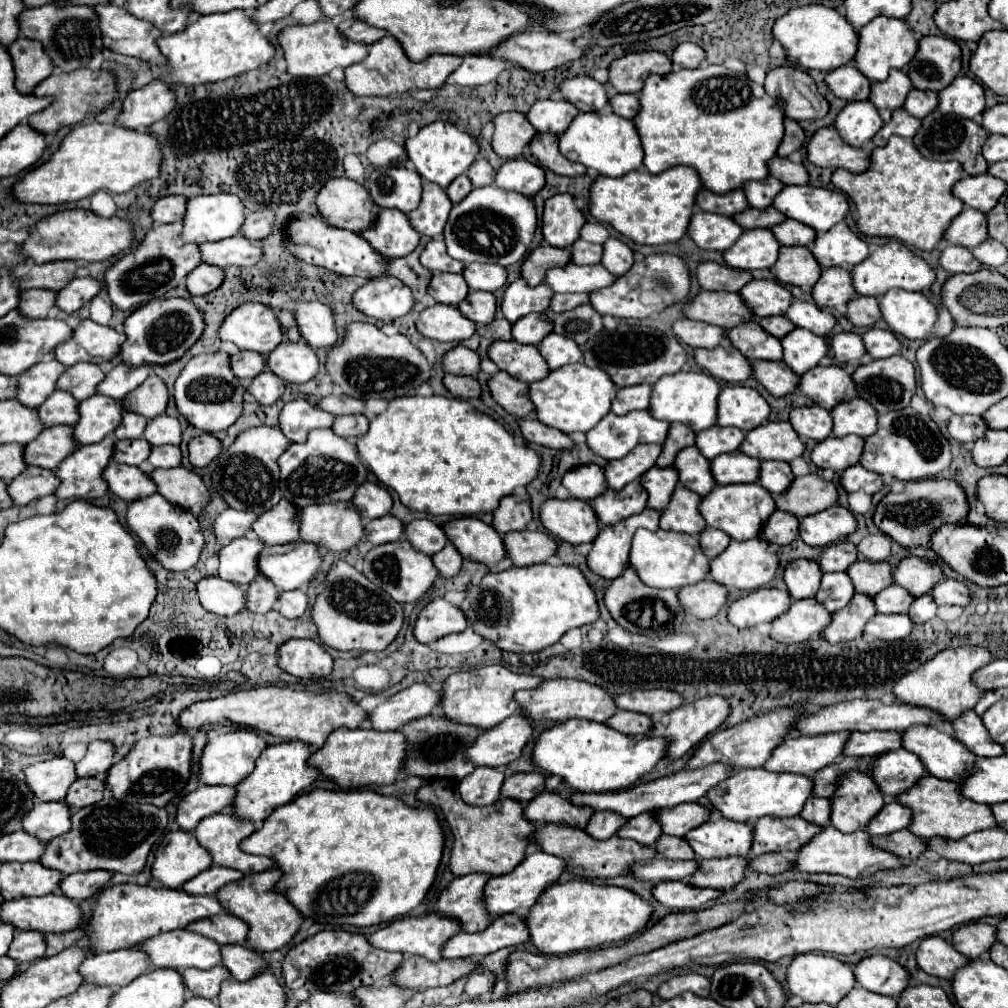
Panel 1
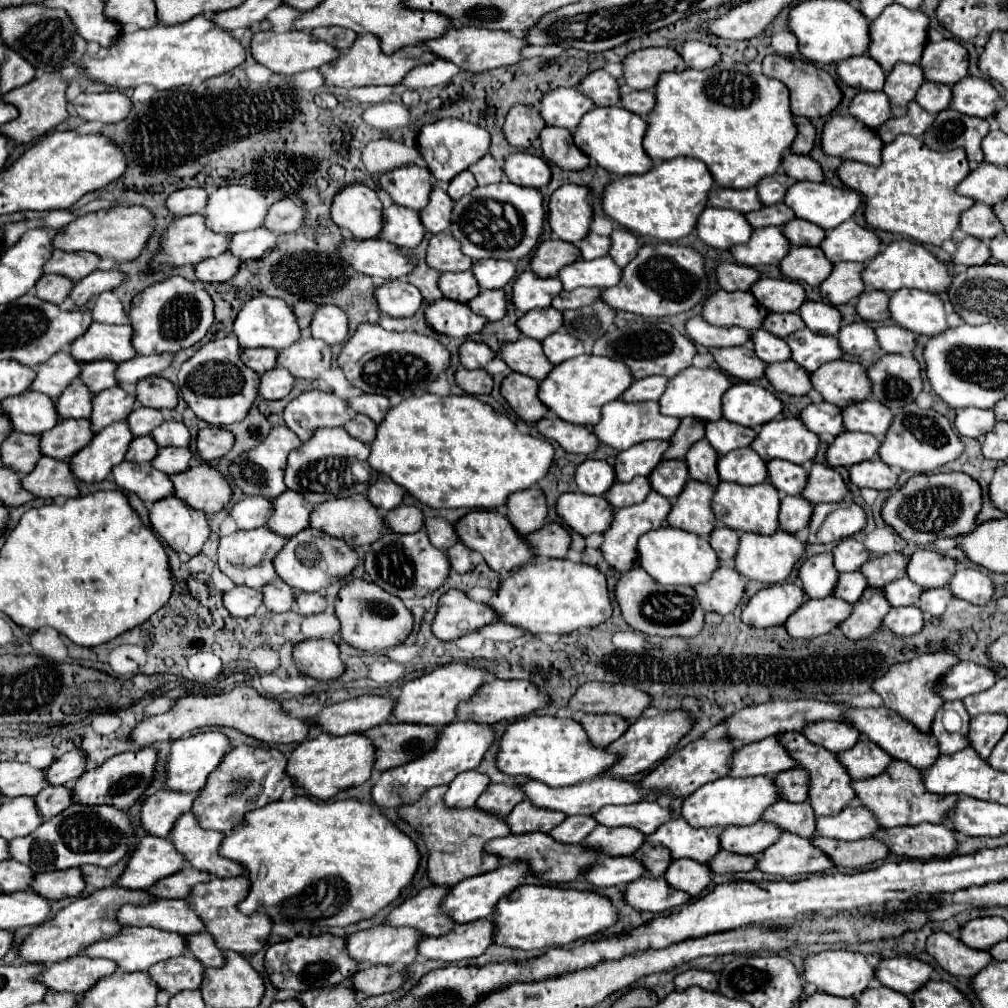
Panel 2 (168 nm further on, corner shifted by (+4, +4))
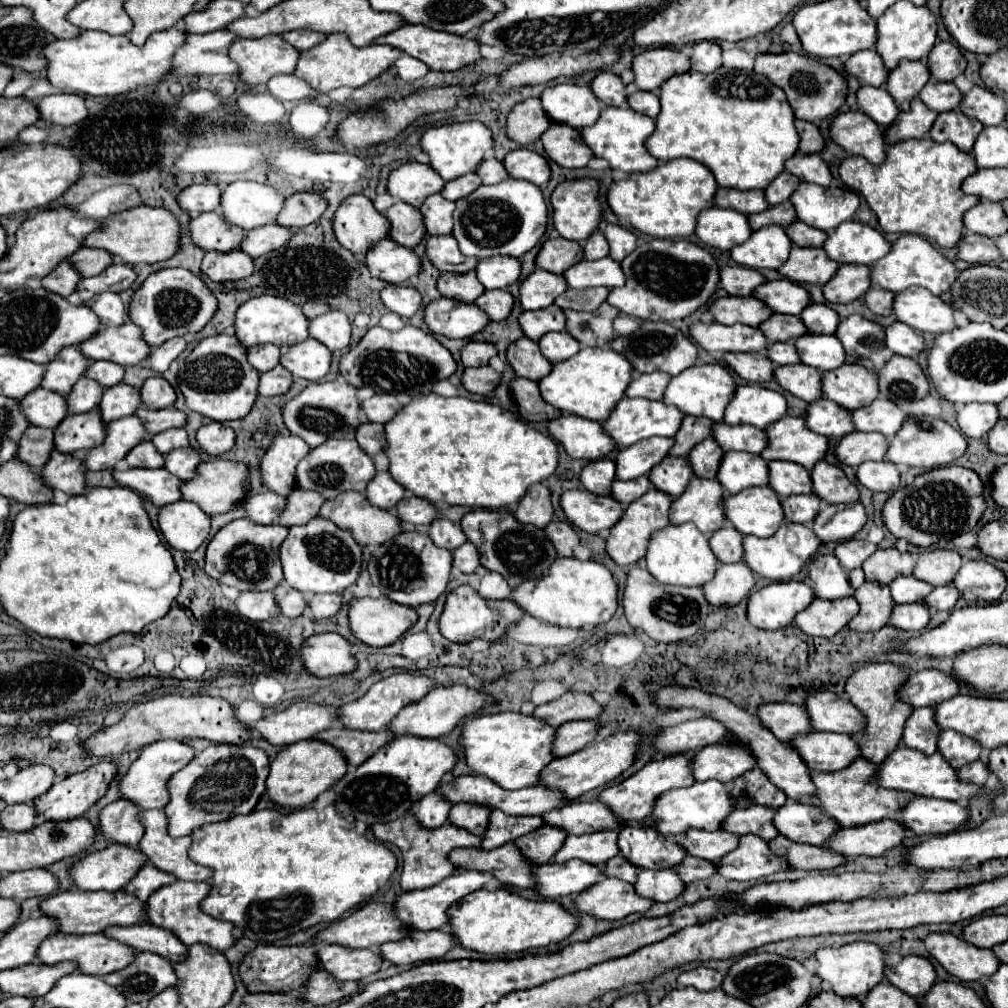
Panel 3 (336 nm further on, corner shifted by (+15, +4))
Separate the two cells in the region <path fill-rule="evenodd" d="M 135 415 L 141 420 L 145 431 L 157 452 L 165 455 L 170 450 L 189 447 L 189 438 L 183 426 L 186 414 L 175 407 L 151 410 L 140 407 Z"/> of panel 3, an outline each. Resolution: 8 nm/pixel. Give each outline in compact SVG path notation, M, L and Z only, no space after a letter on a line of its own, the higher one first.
M140 407L136 410L135 415L141 420L149 438L167 429L183 427L186 424L186 414L176 410L175 407L161 410Z
M183 427L167 429L149 438L157 452L165 455L170 450L189 447L189 438Z

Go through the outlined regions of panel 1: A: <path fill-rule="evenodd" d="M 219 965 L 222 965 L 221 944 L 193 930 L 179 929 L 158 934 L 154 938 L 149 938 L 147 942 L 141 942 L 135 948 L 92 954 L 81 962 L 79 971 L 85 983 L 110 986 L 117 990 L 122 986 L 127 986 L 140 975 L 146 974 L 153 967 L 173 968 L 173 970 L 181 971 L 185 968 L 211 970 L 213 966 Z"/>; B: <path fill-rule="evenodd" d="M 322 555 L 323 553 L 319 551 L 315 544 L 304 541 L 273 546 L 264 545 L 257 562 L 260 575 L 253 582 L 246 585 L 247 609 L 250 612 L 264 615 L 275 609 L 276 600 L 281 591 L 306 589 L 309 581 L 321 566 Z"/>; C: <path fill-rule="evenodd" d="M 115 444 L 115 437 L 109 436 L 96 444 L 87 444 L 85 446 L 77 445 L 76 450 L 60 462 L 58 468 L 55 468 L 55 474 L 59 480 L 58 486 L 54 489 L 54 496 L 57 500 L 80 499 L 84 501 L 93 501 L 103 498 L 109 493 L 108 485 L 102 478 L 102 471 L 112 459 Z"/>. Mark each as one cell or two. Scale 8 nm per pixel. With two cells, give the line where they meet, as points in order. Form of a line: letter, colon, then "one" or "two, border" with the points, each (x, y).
A: two, border (138, 946), (148, 956), (153, 966)
B: two, border (260, 575), (269, 579), (281, 590)
C: one

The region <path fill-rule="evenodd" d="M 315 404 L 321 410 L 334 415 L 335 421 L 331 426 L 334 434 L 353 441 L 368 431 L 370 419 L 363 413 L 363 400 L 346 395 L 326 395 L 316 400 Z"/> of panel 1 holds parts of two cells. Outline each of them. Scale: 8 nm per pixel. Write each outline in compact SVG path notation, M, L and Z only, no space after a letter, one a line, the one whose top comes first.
M326 395L322 399L316 400L315 404L321 410L333 414L334 417L363 413L363 400L351 398L346 395Z
M360 414L336 416L331 426L332 432L347 440L354 440L357 436L368 431L370 419Z

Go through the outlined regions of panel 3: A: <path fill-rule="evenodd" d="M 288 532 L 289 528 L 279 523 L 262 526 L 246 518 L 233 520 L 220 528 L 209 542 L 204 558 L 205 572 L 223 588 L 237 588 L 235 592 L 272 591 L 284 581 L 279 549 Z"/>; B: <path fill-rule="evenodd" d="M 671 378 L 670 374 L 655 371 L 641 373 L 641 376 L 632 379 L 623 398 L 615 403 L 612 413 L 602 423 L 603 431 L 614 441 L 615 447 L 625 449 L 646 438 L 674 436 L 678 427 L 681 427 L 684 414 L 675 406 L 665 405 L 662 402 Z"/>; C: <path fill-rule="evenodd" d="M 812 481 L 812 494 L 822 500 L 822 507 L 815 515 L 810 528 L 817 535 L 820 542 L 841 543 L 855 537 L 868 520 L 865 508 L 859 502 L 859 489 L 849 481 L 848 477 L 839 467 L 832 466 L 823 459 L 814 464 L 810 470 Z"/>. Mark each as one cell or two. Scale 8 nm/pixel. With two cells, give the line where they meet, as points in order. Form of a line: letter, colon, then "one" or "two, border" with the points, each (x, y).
A: one
B: two, border (623, 395), (628, 397), (640, 396), (661, 401)
C: two, border (858, 501), (850, 503), (826, 502), (823, 504)

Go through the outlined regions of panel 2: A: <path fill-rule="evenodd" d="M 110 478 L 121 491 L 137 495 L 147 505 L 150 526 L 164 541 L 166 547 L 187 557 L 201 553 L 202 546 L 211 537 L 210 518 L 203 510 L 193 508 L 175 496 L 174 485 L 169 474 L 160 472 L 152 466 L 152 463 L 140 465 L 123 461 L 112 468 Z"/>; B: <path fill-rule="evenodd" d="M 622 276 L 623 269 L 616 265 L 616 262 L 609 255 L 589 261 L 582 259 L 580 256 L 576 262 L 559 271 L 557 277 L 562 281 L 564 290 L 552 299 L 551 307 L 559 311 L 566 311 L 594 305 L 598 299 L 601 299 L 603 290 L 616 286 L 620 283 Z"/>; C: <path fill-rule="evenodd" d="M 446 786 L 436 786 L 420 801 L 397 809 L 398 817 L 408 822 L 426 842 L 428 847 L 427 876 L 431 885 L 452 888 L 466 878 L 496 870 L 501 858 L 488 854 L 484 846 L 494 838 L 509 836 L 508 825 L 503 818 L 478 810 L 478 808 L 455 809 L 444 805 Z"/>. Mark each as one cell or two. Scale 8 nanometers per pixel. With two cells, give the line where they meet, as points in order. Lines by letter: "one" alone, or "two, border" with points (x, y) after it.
A: two, border (174, 495), (158, 499), (148, 507)
B: two, border (564, 290), (581, 286), (594, 286), (602, 290)
C: one

